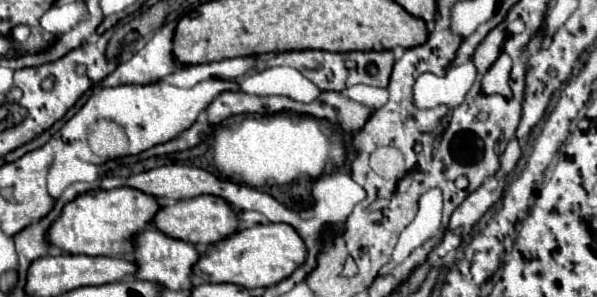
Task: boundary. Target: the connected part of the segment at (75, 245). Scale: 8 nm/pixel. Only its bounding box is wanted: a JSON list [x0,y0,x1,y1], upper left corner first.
[47,188,159,256]

